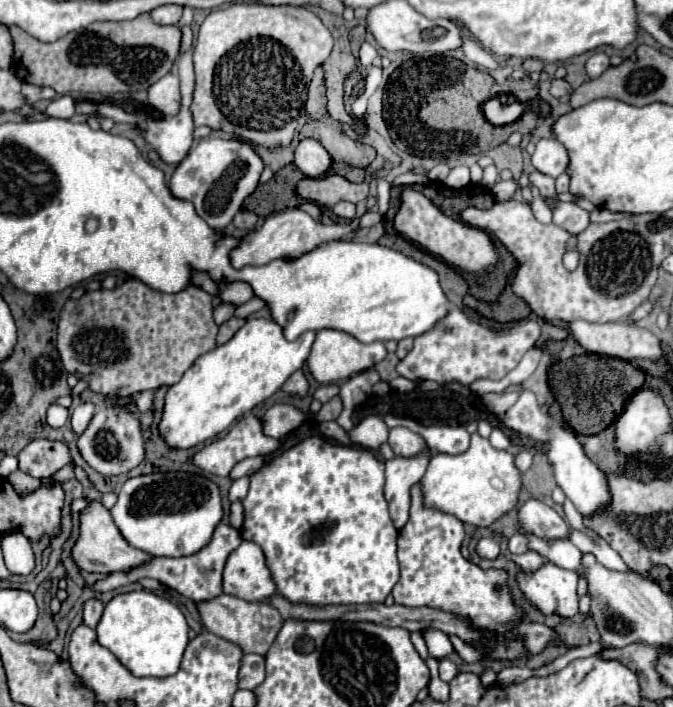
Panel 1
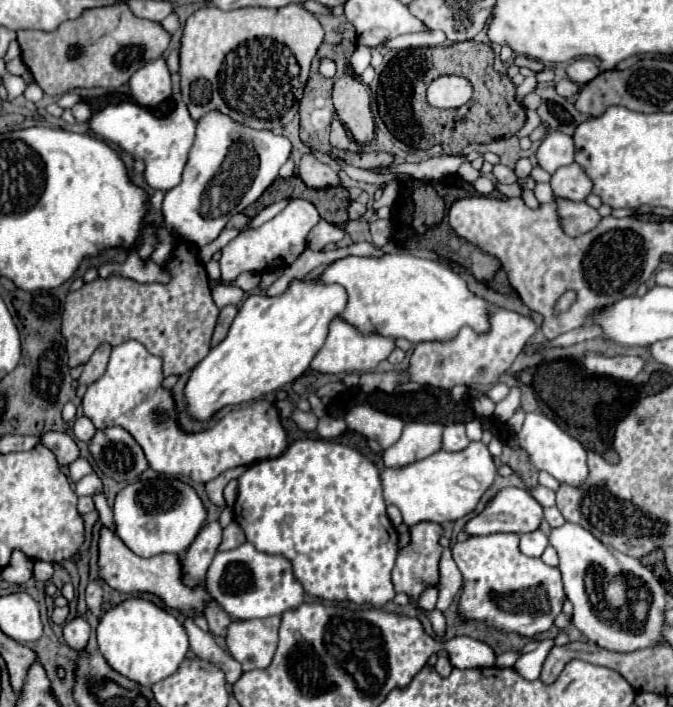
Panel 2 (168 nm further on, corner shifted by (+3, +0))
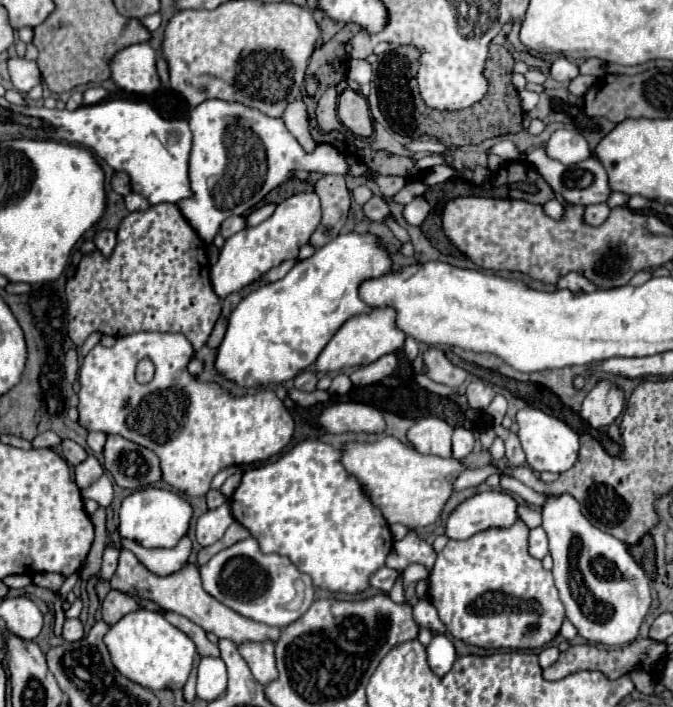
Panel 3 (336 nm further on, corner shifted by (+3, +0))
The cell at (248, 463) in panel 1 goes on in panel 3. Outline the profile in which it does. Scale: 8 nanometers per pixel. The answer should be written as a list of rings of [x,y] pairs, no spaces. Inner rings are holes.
[[[211,489],[211,491],[205,495],[205,499],[207,499],[209,509],[217,509],[219,505],[223,505],[223,503],[227,503],[227,501],[229,501],[229,499],[219,491],[219,489]]]

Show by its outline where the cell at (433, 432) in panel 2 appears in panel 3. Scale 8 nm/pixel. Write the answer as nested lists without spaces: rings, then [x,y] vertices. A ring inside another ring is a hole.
[[[427,417],[427,419],[419,419],[407,431],[407,439],[411,447],[415,447],[419,453],[449,457],[451,455],[451,433],[453,433],[453,427],[449,423],[437,417]]]

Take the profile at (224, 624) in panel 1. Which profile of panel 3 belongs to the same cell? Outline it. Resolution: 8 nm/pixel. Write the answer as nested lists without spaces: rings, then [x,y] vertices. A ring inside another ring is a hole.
[[[247,641],[243,645],[239,645],[239,653],[245,659],[245,663],[249,665],[253,677],[267,685],[269,681],[277,679],[277,669],[275,669],[275,655],[273,655],[275,643],[273,641]]]

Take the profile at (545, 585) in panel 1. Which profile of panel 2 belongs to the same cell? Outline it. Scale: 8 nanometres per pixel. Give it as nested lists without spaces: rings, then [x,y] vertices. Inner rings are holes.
[[[517,533],[469,537],[457,541],[451,547],[451,555],[463,575],[463,595],[459,599],[461,621],[483,621],[501,633],[517,633],[521,637],[535,637],[553,627],[553,619],[561,613],[565,601],[559,569],[523,555]]]

